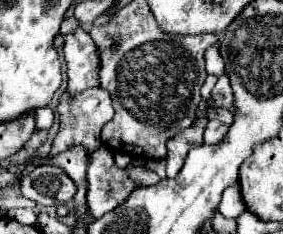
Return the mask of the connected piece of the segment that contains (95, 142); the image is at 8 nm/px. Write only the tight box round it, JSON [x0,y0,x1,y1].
[51,88,113,156]

